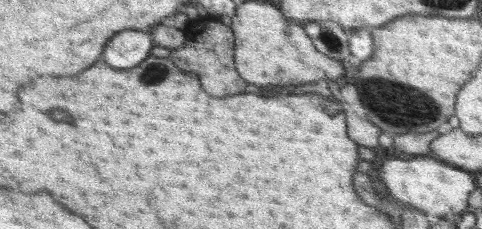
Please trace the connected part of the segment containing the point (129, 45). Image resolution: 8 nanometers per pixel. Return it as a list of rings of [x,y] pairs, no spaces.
[[[121,31],[117,39],[113,39],[109,47],[105,47],[103,61],[109,63],[109,67],[117,67],[117,69],[137,67],[137,63],[145,61],[151,55],[153,44],[148,32]]]

